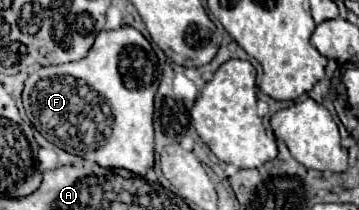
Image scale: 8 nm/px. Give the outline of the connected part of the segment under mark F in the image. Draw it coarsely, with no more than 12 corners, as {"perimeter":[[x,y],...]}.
{"perimeter":[[136,28],[36,68],[26,116],[58,148],[144,176],[158,58]]}

